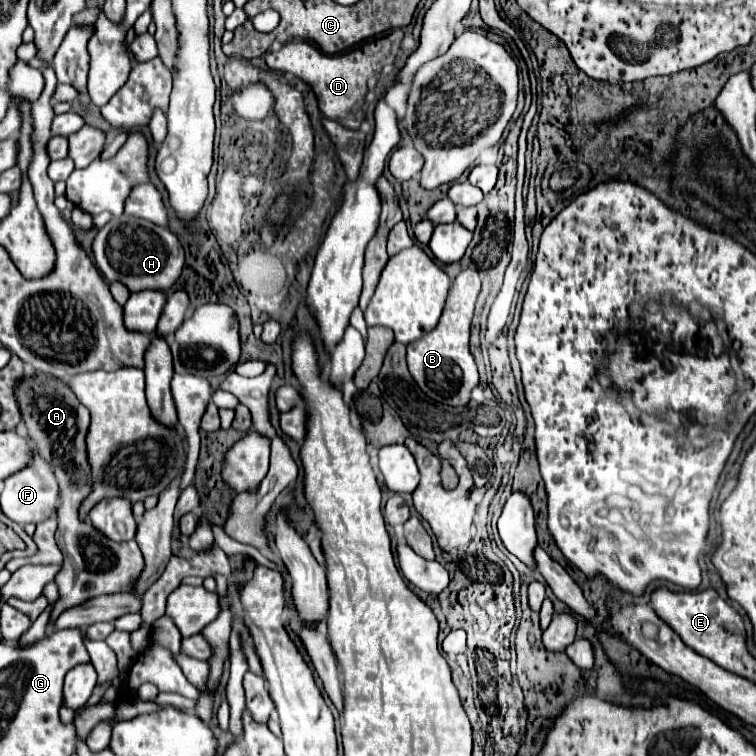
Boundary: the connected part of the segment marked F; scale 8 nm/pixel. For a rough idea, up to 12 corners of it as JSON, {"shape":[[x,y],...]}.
{"shape":[[31,462],[3,480],[1,510],[17,524],[47,520],[59,500],[51,466]]}

